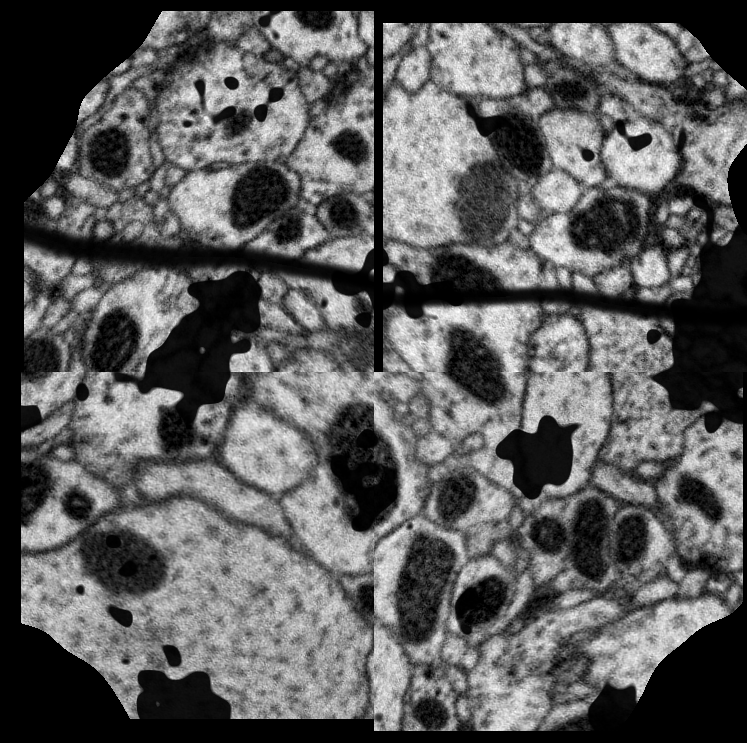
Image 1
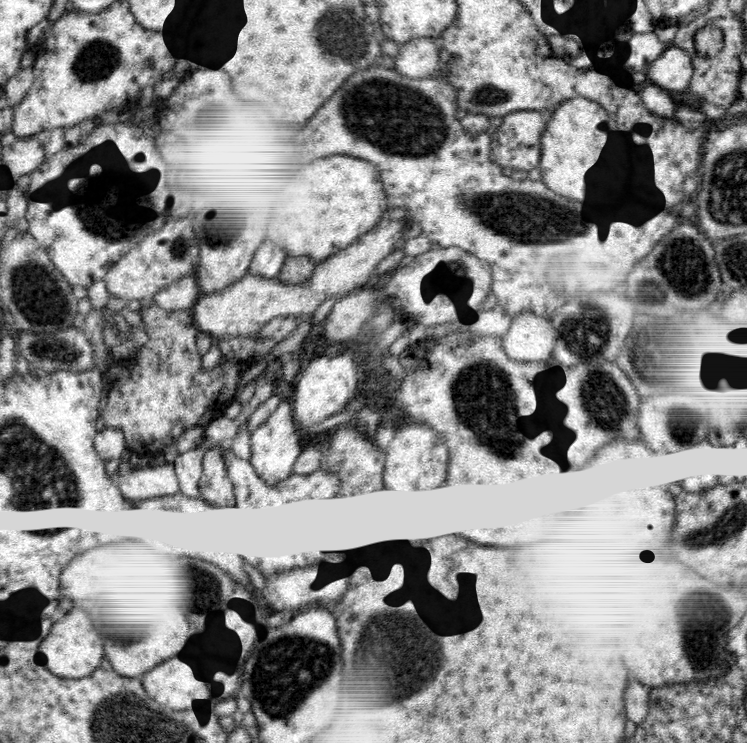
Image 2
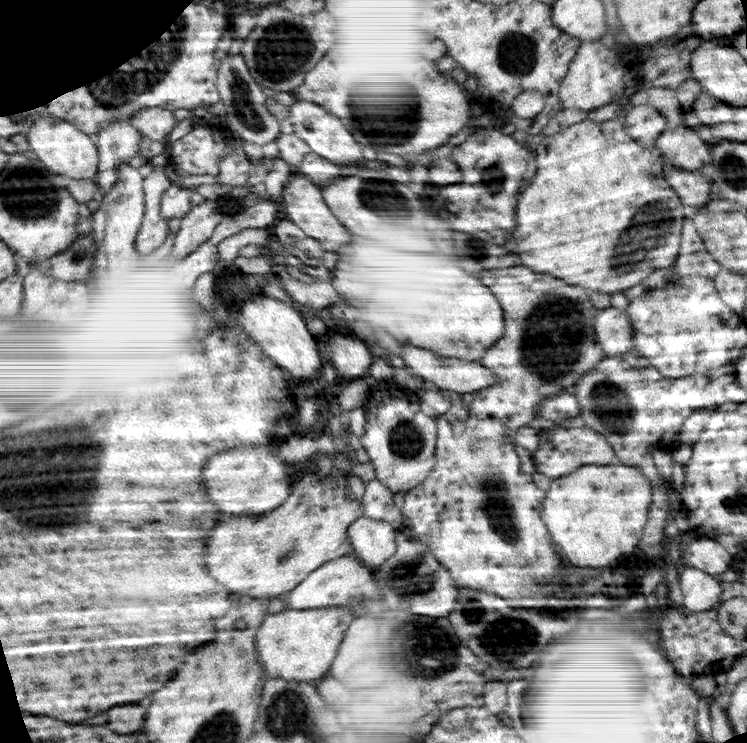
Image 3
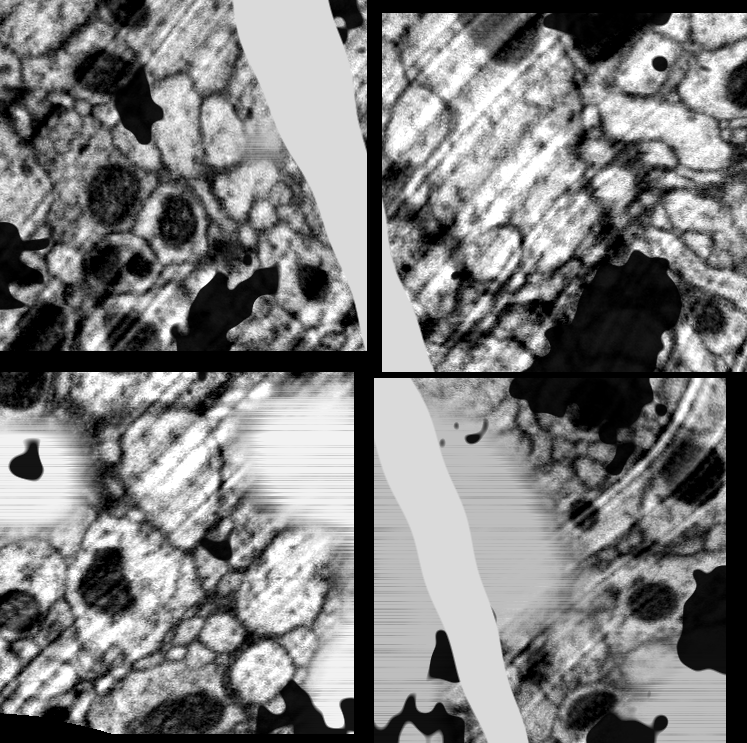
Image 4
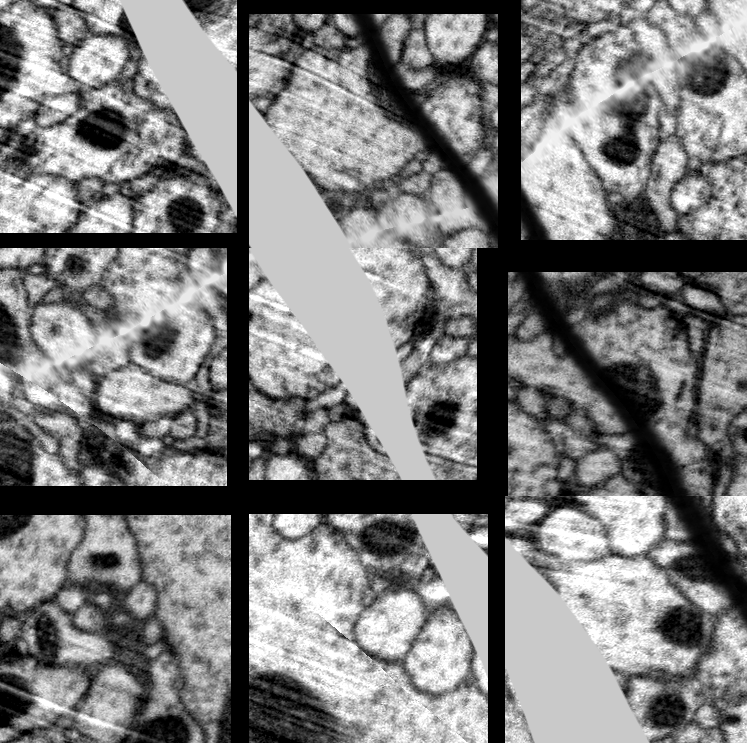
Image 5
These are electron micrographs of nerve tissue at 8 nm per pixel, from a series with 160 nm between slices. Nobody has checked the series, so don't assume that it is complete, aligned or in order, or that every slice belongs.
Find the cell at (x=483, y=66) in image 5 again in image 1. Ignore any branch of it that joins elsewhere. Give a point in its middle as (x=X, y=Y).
(x=648, y=269)

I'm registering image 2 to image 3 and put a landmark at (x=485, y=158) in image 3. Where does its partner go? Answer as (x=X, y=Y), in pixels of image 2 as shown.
(x=186, y=118)

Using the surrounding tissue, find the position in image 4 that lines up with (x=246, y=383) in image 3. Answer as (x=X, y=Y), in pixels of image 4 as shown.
(x=493, y=185)

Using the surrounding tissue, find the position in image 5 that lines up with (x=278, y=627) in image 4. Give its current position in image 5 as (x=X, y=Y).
(x=444, y=78)

